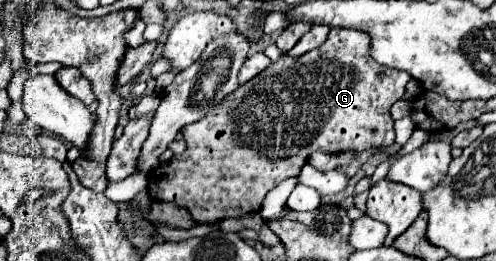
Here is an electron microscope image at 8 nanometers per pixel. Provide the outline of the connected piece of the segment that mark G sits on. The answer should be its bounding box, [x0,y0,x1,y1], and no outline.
[148,28,410,224]

